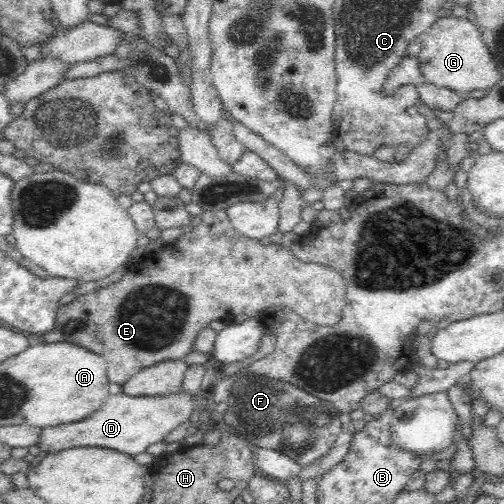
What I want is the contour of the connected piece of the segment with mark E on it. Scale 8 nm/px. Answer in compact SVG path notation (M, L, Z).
M208 210L190 226L190 232L182 234L178 240L170 244L170 254L164 256L164 254L156 254L156 261L154 263L144 263L144 260L140 263L130 265L127 267L123 277L115 283L110 283L107 287L102 287L90 292L90 294L84 294L72 302L61 305L59 313L56 316L56 322L51 332L44 334L44 340L48 343L55 342L72 342L76 346L82 346L86 350L92 350L99 354L106 363L108 368L107 377L109 382L114 384L123 385L128 382L129 378L132 378L137 372L149 366L155 365L159 362L168 360L182 360L193 350L193 344L198 334L204 329L209 327L209 324L214 321L223 321L224 318L230 318L230 316L238 316L238 314L244 314L244 316L257 317L258 314L267 312L269 308L275 305L284 305L293 311L296 315L300 316L302 320L308 321L317 326L336 326L342 319L342 310L346 306L346 283L344 277L334 271L332 268L312 263L301 262L294 257L290 247L283 248L281 244L272 244L268 241L253 242L251 239L243 238L233 227L228 219L227 212L224 210Z

